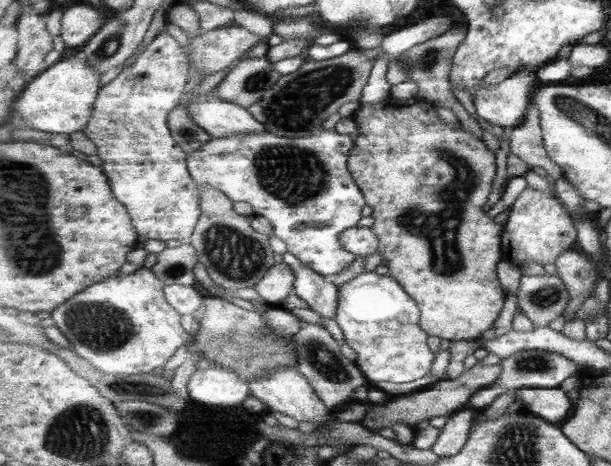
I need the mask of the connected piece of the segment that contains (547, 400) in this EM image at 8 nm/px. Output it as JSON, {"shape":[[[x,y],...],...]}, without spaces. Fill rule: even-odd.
{"shape":[[[560,388],[517,389],[517,398],[523,410],[543,417],[552,423],[566,421],[572,415],[572,401]]]}

